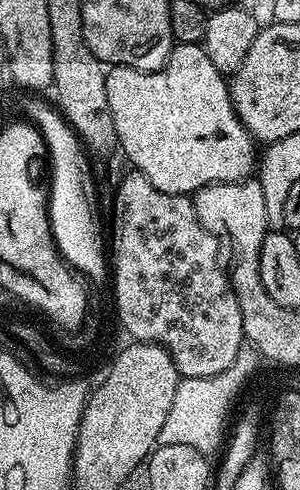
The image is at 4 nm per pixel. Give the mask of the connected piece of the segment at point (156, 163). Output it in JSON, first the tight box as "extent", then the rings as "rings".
{"extent":[105,44,259,196],"rings":[[[177,44],[173,53],[169,56],[168,62],[158,72],[144,72],[143,70],[135,70],[119,64],[110,67],[106,71],[105,77],[107,78],[107,106],[111,110],[111,118],[115,122],[117,143],[120,151],[125,151],[126,158],[133,163],[132,167],[140,172],[142,176],[147,177],[151,182],[151,186],[155,186],[167,194],[189,196],[198,192],[200,188],[206,188],[208,184],[226,184],[236,180],[247,180],[254,175],[259,164],[258,145],[248,129],[241,124],[241,119],[239,119],[236,110],[233,108],[233,99],[229,96],[229,84],[226,77],[219,70],[215,70],[215,65],[212,64],[211,58],[207,58],[205,49],[201,44]]]}

